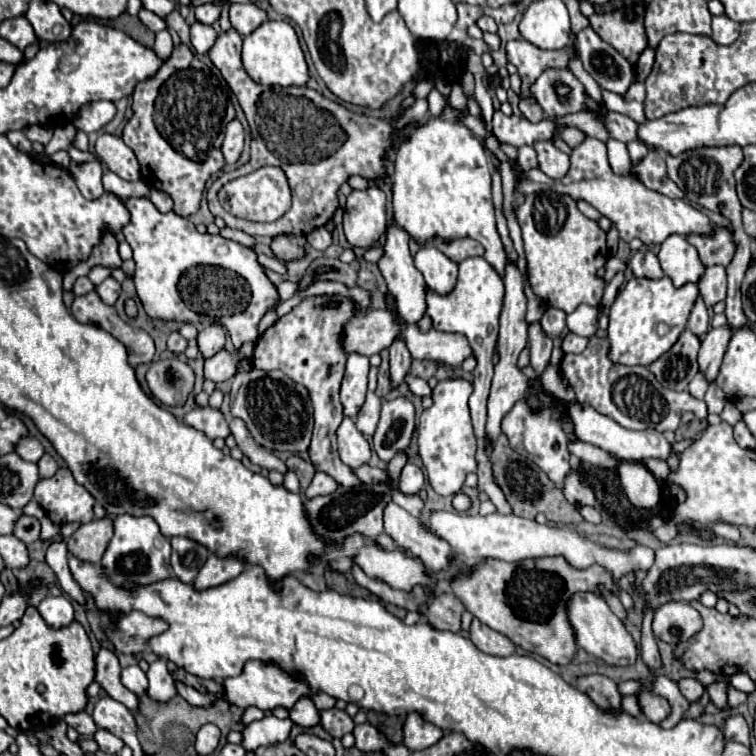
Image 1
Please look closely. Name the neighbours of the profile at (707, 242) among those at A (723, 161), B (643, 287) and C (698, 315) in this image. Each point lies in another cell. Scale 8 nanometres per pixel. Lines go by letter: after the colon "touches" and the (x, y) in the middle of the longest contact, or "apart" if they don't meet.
A: touches (735, 247)
B: apart
C: apart

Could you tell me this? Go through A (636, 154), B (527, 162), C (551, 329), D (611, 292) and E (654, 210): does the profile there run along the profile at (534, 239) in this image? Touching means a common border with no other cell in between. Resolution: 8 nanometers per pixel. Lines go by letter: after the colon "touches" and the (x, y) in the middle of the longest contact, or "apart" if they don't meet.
A: apart
B: apart
C: touches (557, 308)
D: touches (602, 295)
E: touches (568, 195)

